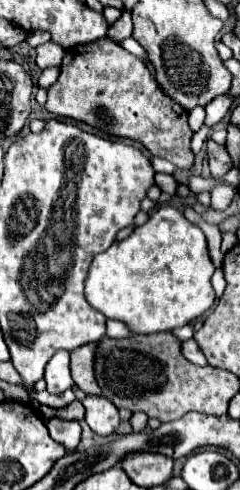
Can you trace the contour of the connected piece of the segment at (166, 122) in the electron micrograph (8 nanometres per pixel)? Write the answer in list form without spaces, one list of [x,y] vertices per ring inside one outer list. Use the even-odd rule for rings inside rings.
[[[103,38],[103,40],[95,40],[95,44],[79,44],[79,46],[67,49],[61,64],[61,74],[57,82],[49,86],[47,91],[45,108],[51,114],[81,120],[109,136],[135,140],[143,144],[153,156],[165,158],[177,168],[193,166],[193,152],[189,148],[193,132],[187,124],[187,112],[159,88],[159,84],[151,78],[151,72],[147,70],[143,62],[135,58],[131,52],[127,52],[125,48],[121,48],[117,42]]]

